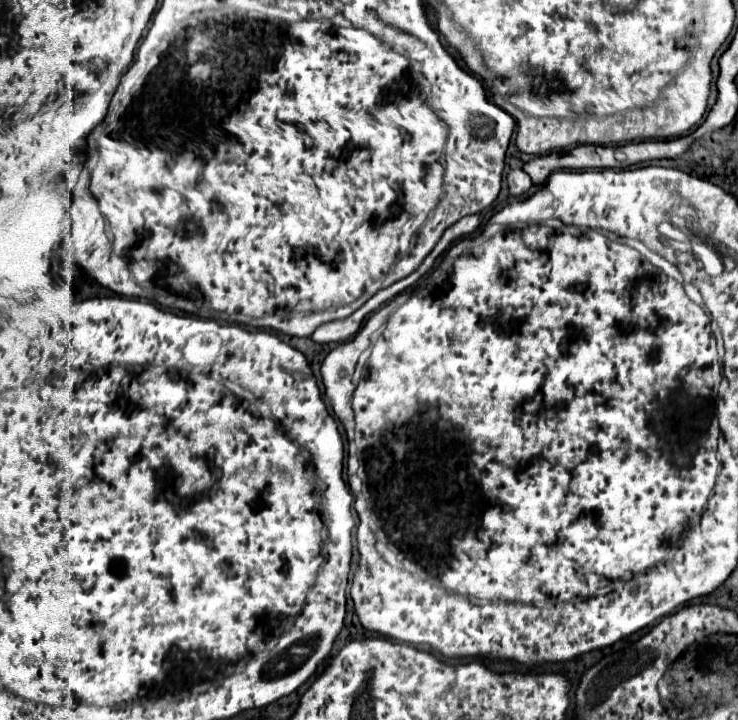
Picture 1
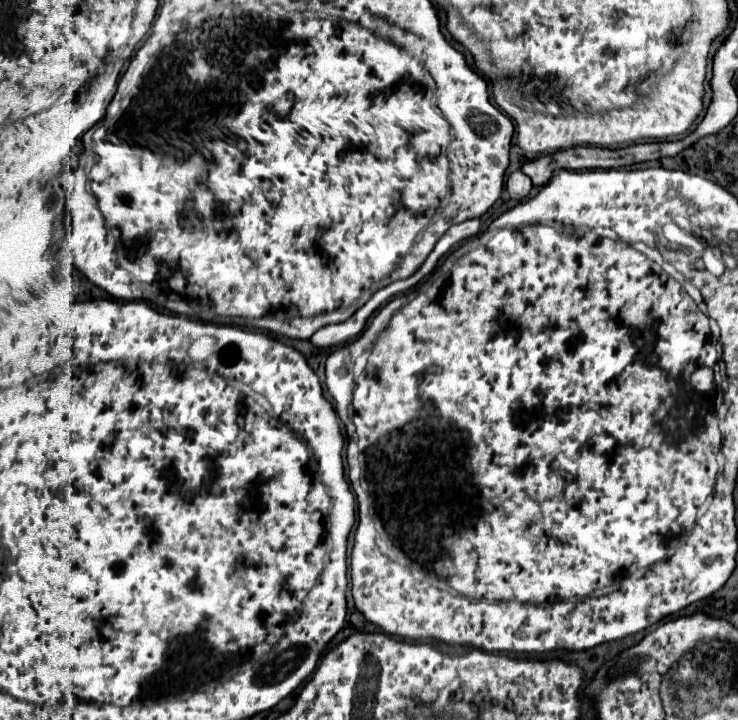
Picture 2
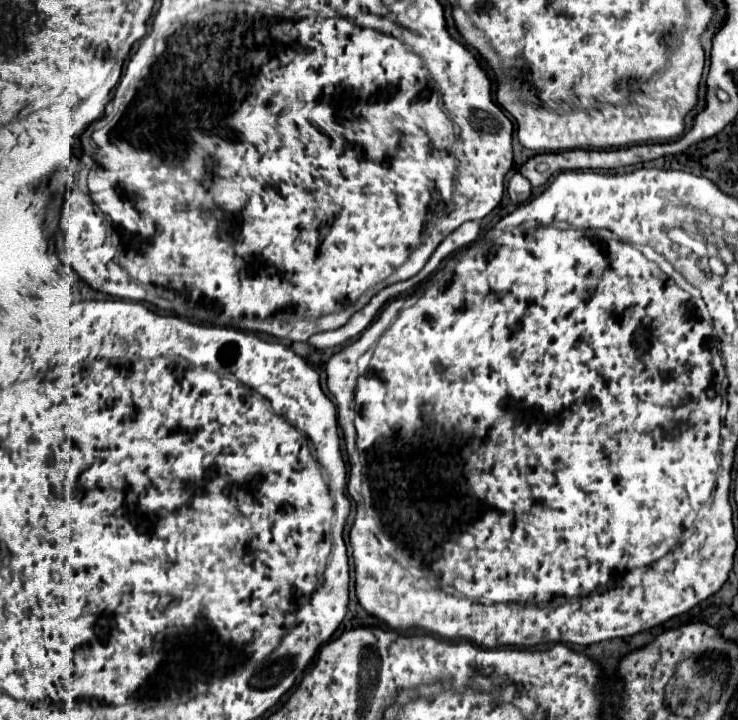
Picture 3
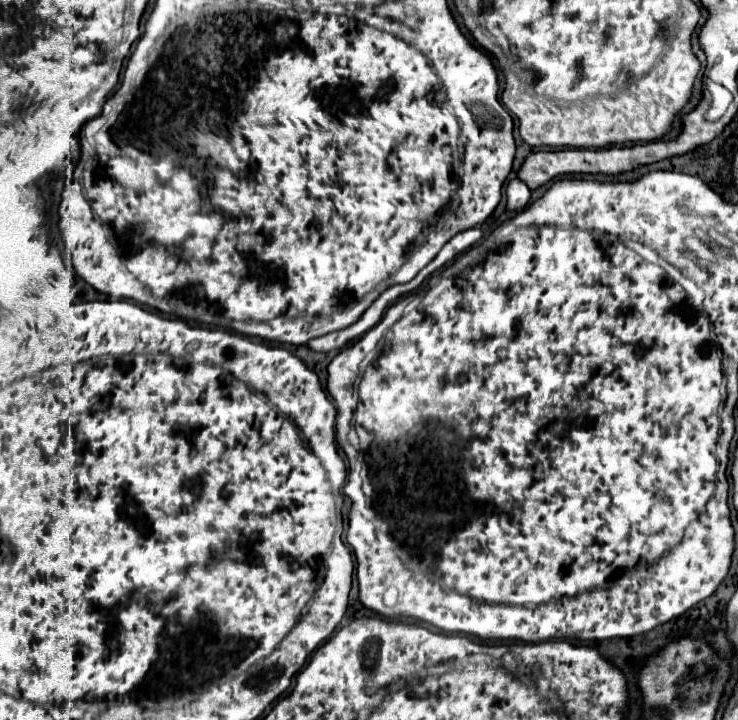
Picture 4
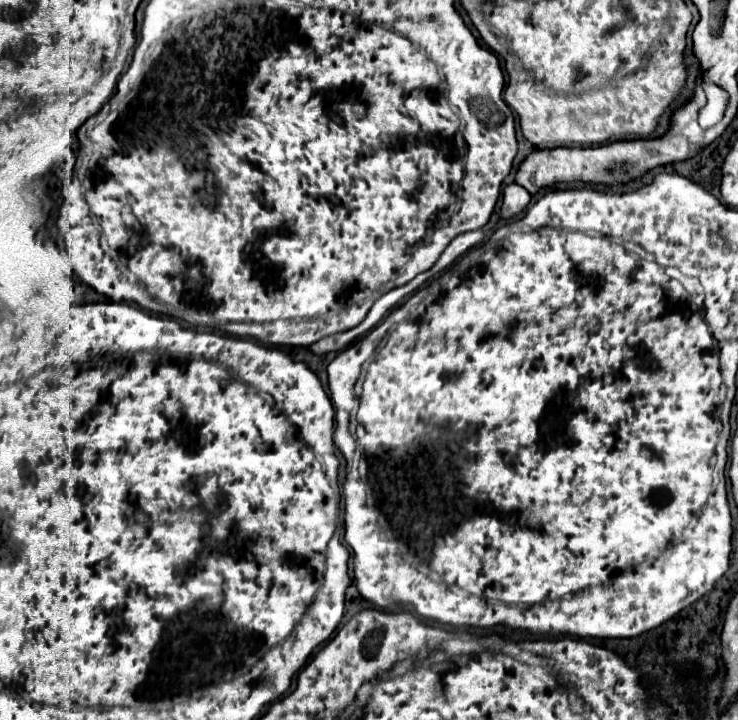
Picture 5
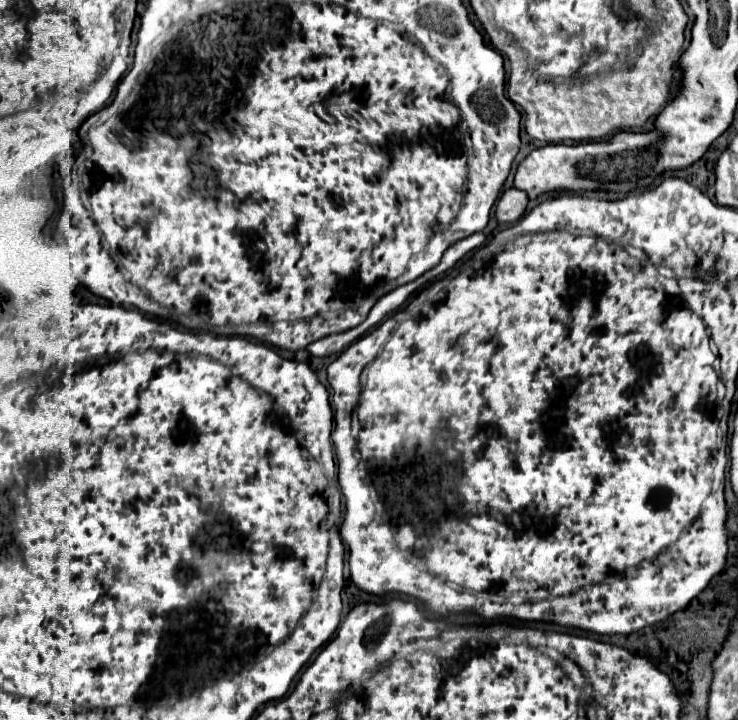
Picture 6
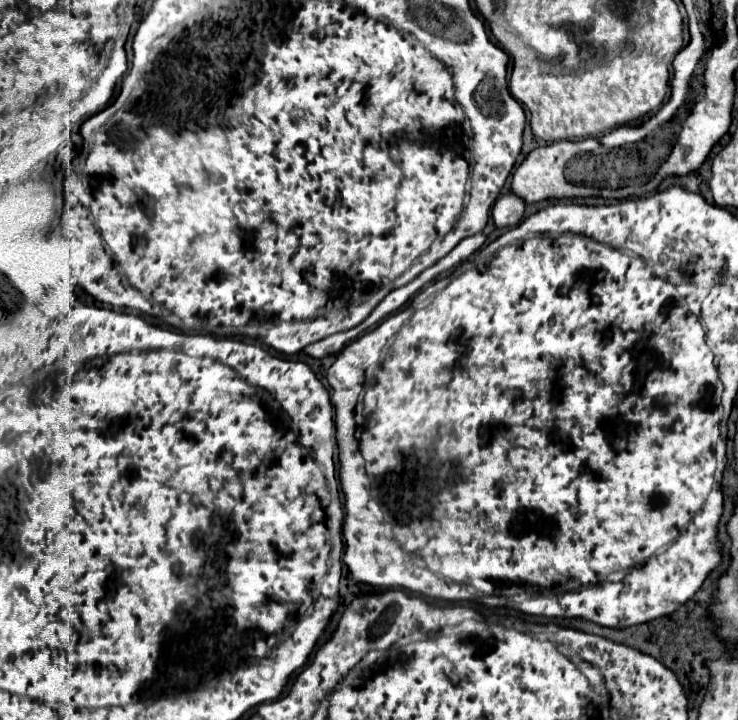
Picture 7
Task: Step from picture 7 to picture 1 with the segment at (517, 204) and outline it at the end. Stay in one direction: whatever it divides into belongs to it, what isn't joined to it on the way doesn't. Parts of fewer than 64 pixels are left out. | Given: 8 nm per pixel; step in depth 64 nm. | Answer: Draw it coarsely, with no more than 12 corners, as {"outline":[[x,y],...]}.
{"outline":[[524,170],[508,174],[512,196],[528,192],[532,180]]}

